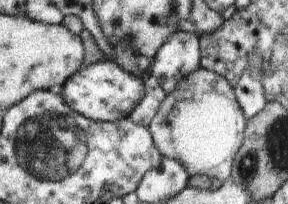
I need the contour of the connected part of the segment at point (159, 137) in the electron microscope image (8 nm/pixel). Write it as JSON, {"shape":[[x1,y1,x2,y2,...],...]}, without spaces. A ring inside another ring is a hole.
{"shape":[[200,68,176,84,169,94,166,93,147,128,161,155,181,163,189,176,206,176,212,181,218,179,223,182,231,177,233,159,242,145,246,124,247,119,227,79,216,72]]}

